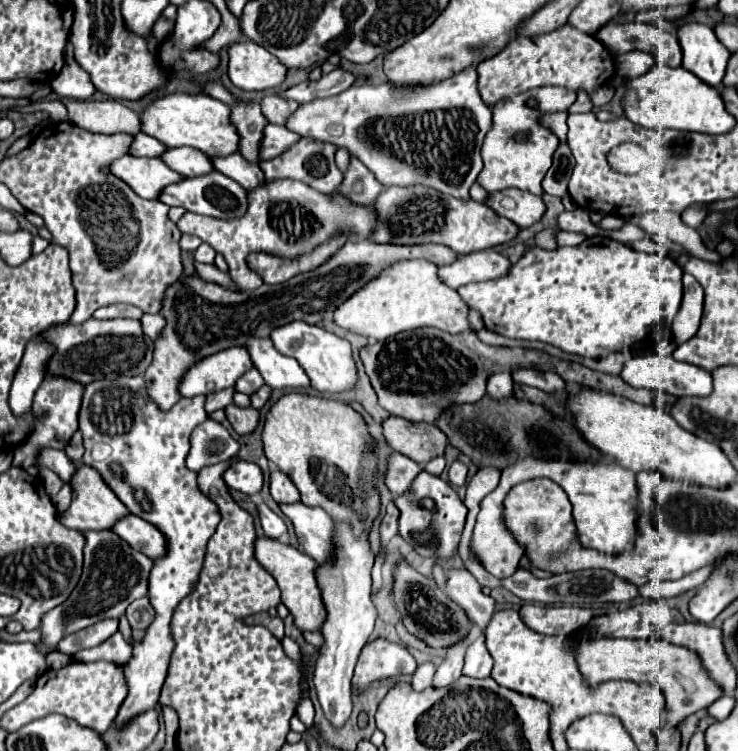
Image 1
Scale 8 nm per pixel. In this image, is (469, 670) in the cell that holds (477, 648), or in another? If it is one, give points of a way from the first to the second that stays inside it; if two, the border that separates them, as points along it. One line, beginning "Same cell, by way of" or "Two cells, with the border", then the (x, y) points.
Same cell, by way of (475, 659)

